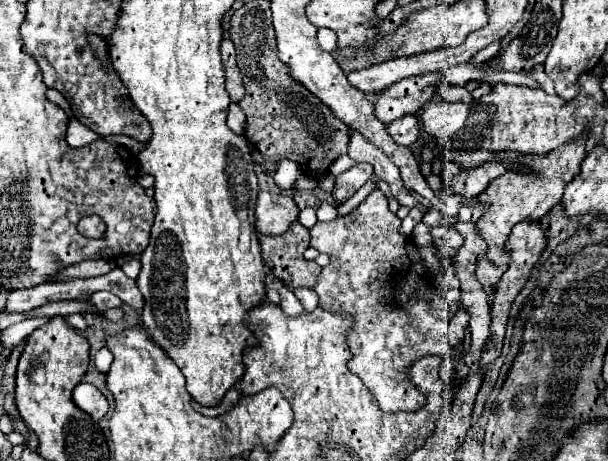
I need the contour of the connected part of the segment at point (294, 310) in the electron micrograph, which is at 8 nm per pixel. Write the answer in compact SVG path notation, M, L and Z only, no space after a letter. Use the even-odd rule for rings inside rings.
M276 281L274 285L276 285L276 289L280 291L280 297L282 297L280 307L282 307L284 315L286 315L286 317L298 317L298 315L302 315L302 313L304 313L304 307L302 307L302 303L296 299L296 295L294 295L288 287L284 287L284 283L280 283L280 281Z

